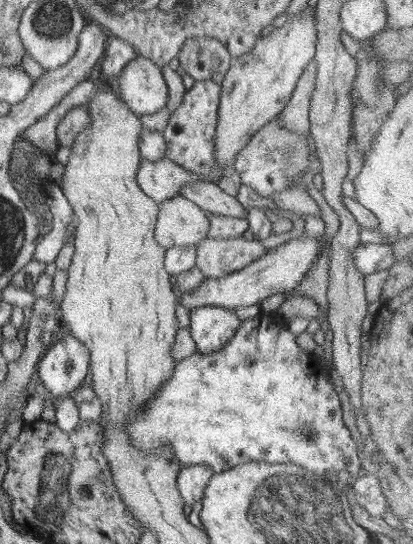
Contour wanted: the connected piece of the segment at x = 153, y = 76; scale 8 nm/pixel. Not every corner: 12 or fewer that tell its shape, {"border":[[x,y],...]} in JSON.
{"border":[[131,59],[114,85],[140,117],[166,107],[161,68]]}

